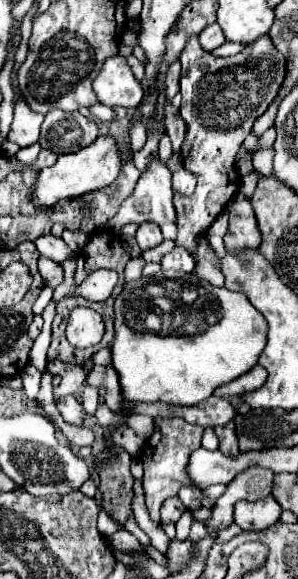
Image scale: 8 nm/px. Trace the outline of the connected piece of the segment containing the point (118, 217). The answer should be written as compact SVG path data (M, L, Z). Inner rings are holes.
M151 158L147 170L141 174L133 194L121 204L119 212L111 218L111 230L113 232L121 232L123 226L127 224L143 224L143 222L155 222L163 236L169 240L175 240L177 236L177 216L175 216L175 206L173 206L173 192L171 192L171 170L159 160L159 158Z

